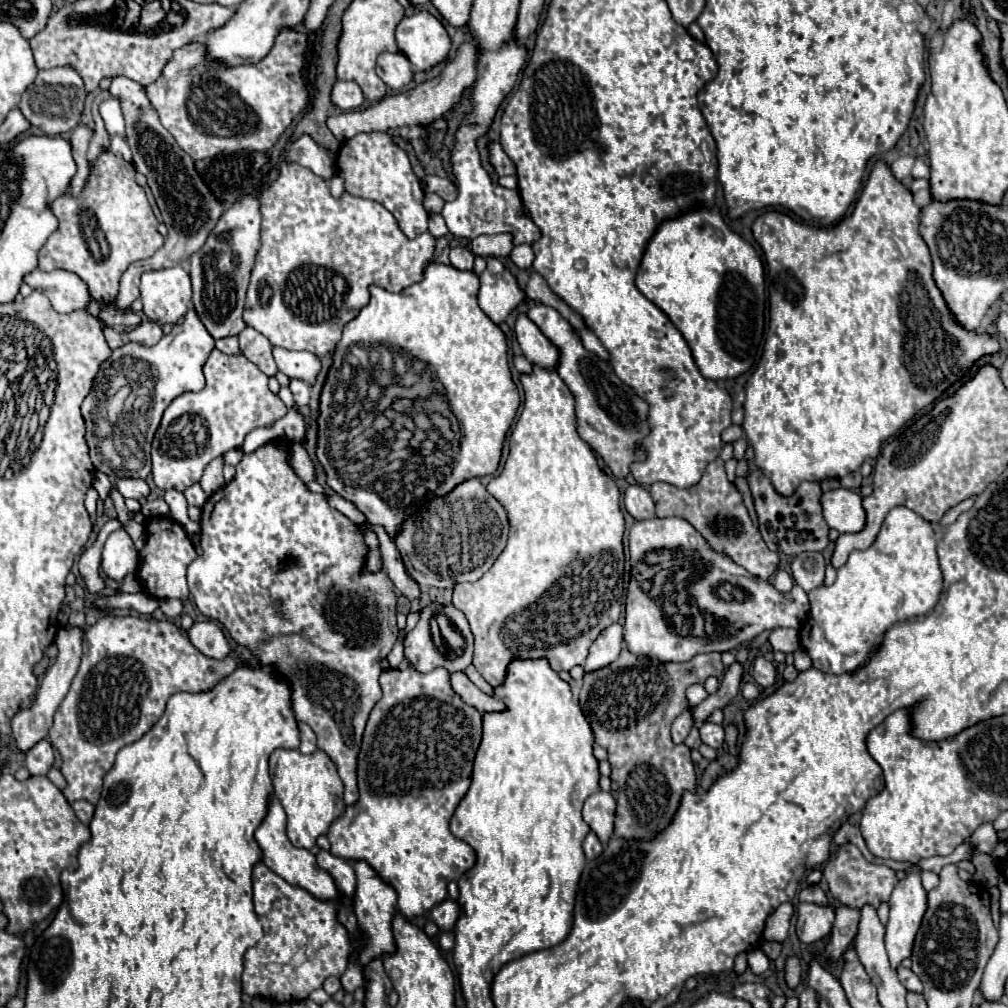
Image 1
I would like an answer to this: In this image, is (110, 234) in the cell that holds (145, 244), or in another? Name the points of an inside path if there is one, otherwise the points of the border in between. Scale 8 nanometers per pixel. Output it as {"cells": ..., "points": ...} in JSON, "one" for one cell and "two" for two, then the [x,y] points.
{"cells":"one","points":[[128,240]]}

